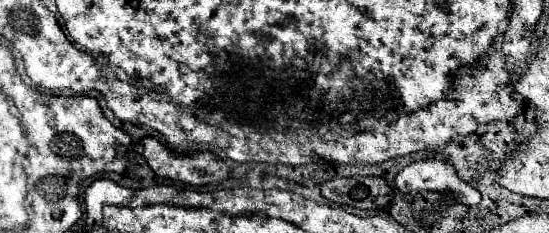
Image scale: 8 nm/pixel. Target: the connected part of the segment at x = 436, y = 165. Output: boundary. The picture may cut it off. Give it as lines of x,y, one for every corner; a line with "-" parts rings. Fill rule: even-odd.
424,159
404,167
396,175
396,187
402,193
418,193
418,191
440,191
440,193
454,193
454,197
472,207
480,203
480,193
462,181
454,167
440,159

